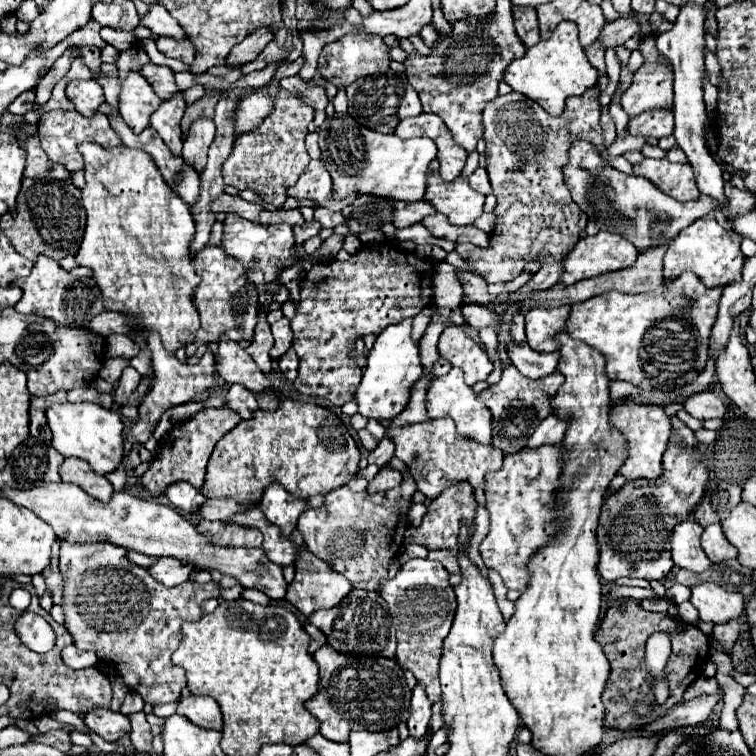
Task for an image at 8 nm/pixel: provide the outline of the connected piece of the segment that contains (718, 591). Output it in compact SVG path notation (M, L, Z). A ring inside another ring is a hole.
M700 583L692 587L692 605L698 609L702 621L728 623L738 619L744 611L744 597L738 591L726 591L714 583Z

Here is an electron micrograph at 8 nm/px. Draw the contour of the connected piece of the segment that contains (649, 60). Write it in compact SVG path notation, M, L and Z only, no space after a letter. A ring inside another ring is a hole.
M646 35L646 39L640 43L638 51L644 57L644 67L640 67L634 73L630 89L622 95L622 107L630 117L640 115L642 111L658 109L658 107L668 107L672 109L672 67L660 63L660 53L656 49L656 35Z

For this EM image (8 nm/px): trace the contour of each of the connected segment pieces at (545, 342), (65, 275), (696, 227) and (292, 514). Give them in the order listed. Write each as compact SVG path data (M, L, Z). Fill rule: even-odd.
M536 307L526 313L526 337L528 345L538 353L552 353L560 349L560 343L554 339L556 331L564 329L564 323L568 319L570 307L554 307L544 309Z
M44 255L34 263L32 273L26 279L20 279L18 285L24 291L22 299L14 307L18 313L36 313L40 317L50 317L62 325L68 323L70 327L82 327L84 323L90 323L92 317L104 311L102 295L96 285L90 285L86 281L74 281L68 271L60 269L56 261Z
M712 211L712 219L704 217L680 231L680 235L670 243L666 257L664 257L664 277L666 279L678 279L684 271L692 271L708 289L714 287L726 287L730 283L740 281L744 255L740 251L742 237L736 235L736 231L724 229L716 219Z
M272 483L266 487L258 507L264 511L266 519L272 525L276 525L284 537L288 537L294 531L300 513L306 509L306 501L296 499L294 495L288 495L284 487L280 487L278 483Z

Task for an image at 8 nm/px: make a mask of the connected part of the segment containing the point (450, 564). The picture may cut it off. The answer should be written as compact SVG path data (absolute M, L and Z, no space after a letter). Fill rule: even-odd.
M430 551L430 559L432 561L440 561L450 573L460 573L460 565L458 565L458 559L454 557L456 553L454 551Z

